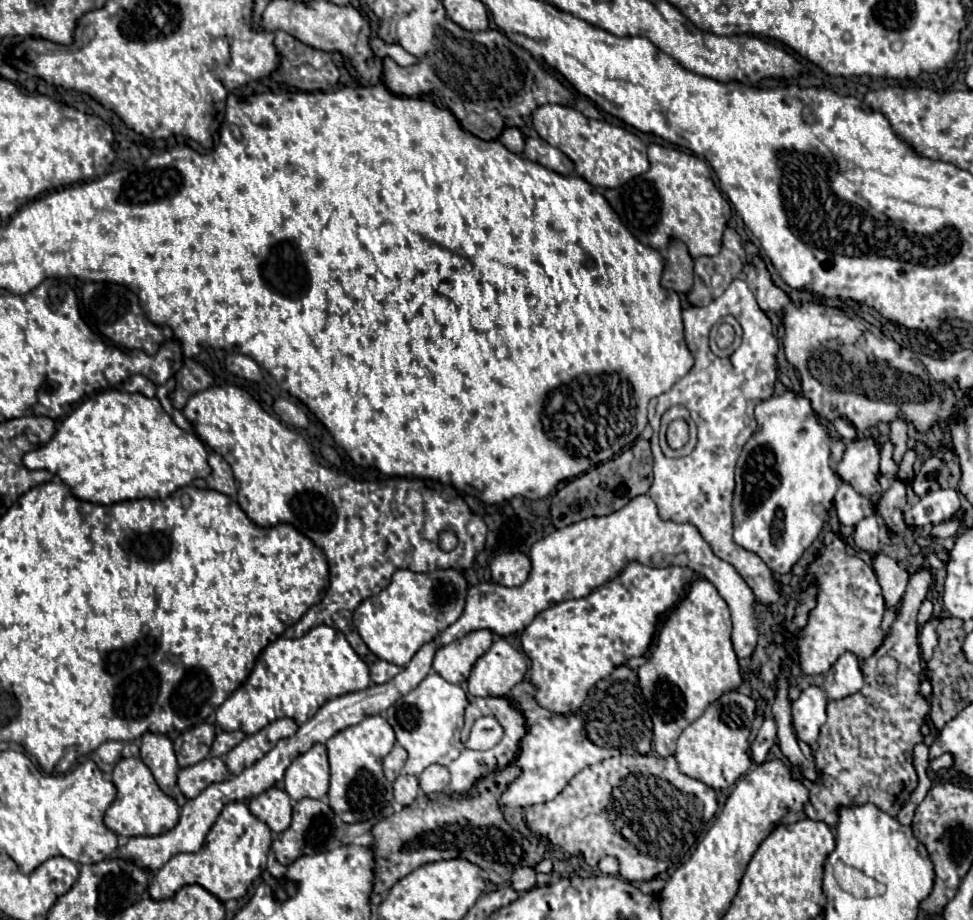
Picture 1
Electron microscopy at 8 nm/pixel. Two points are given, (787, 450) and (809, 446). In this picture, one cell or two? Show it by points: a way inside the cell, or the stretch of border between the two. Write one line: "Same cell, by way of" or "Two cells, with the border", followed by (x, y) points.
Same cell, by way of (798, 451)

